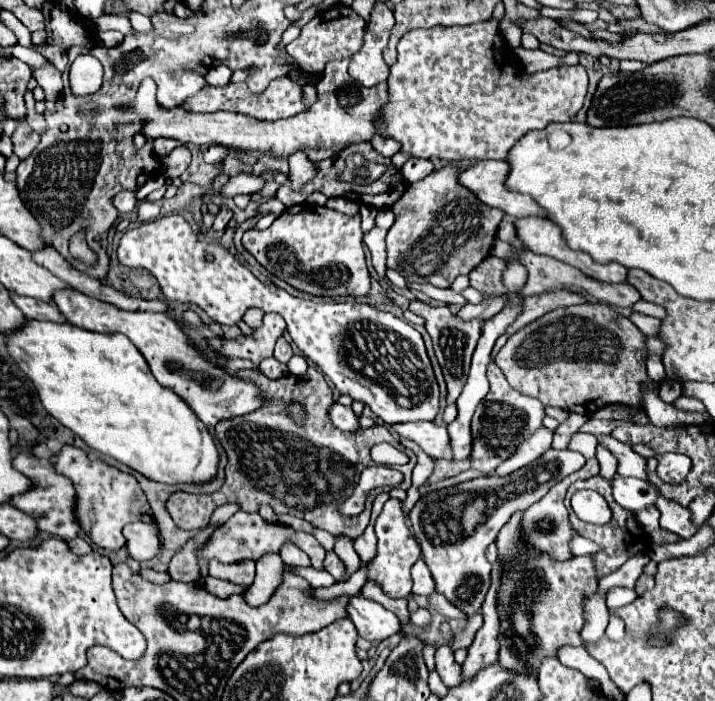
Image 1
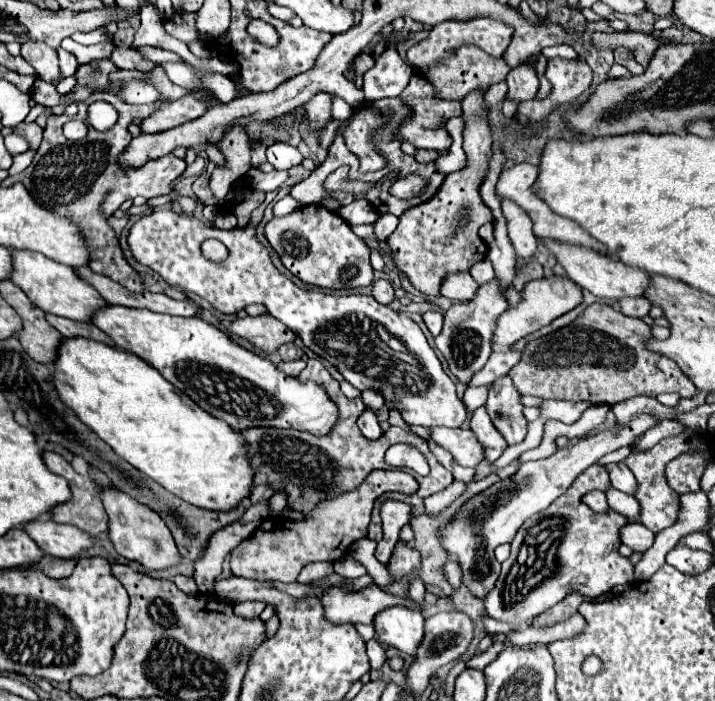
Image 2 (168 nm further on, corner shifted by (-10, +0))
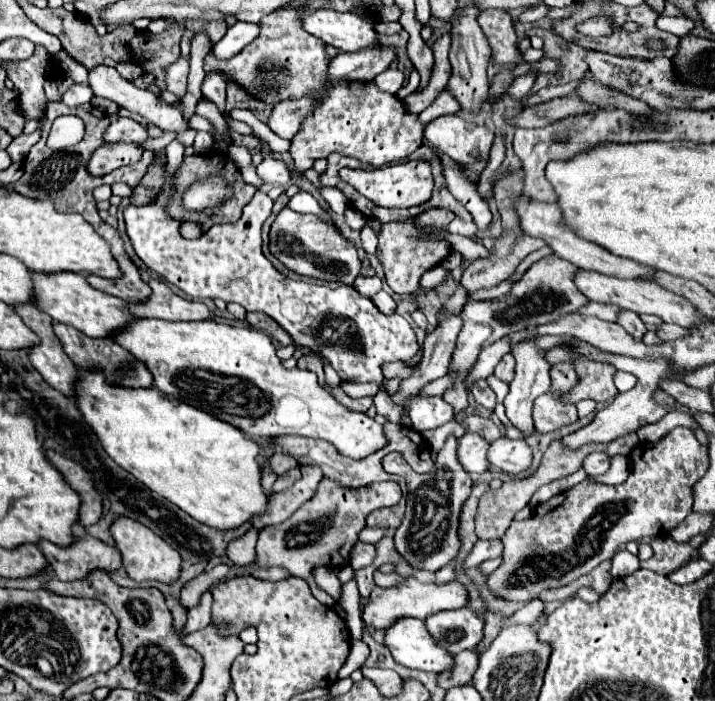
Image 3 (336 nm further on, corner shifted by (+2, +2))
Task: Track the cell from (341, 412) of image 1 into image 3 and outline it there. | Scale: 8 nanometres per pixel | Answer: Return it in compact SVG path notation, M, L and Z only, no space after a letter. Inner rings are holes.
M132 319L128 325L124 325L120 331L116 331L116 335L112 335L112 339L122 345L124 349L128 349L136 359L140 359L148 371L152 373L154 377L154 387L160 389L162 393L166 395L174 395L176 399L200 409L200 411L206 411L210 415L214 415L216 419L224 421L224 423L230 423L234 427L238 427L246 437L278 437L278 435L300 435L300 437L316 437L316 439L324 439L328 443L332 443L342 455L346 457L352 457L352 459L362 459L374 451L378 451L380 447L384 447L386 439L384 439L384 433L382 433L382 425L378 425L374 419L370 419L366 413L354 413L354 411L348 411L344 405L340 405L332 395L330 391L326 391L324 387L318 385L318 379L316 379L316 373L312 371L300 371L300 369L284 369L278 355L276 355L276 349L272 345L272 339L262 333L262 331L256 331L256 329L238 329L238 327L232 327L232 325L224 325L224 323L216 323L216 321L164 321L164 319Z

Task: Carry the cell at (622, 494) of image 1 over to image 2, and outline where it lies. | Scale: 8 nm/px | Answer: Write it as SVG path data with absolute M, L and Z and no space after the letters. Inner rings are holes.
M624 461L606 465L606 469L608 469L608 477L610 477L610 483L614 489L628 493L628 495L632 495L636 491L636 479Z

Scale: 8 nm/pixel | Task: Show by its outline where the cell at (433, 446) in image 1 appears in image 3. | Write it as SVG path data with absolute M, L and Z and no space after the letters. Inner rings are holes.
M464 433L458 439L458 461L468 473L482 473L488 469L488 459L486 459L486 447L488 441L482 439L478 433Z

